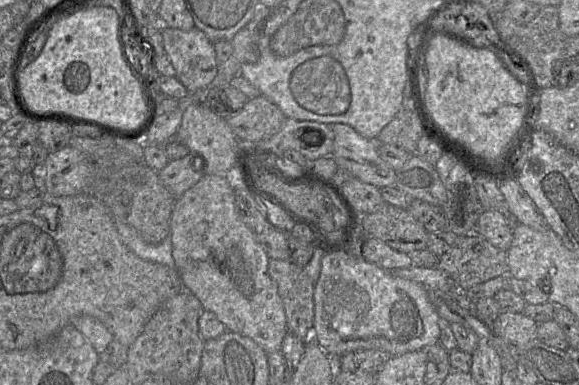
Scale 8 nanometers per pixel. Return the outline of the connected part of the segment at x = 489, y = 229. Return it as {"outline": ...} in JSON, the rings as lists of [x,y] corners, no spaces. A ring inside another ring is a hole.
{"outline":[[[484,209],[480,214],[475,232],[483,236],[495,247],[508,251],[512,242],[512,230],[501,212]]]}

